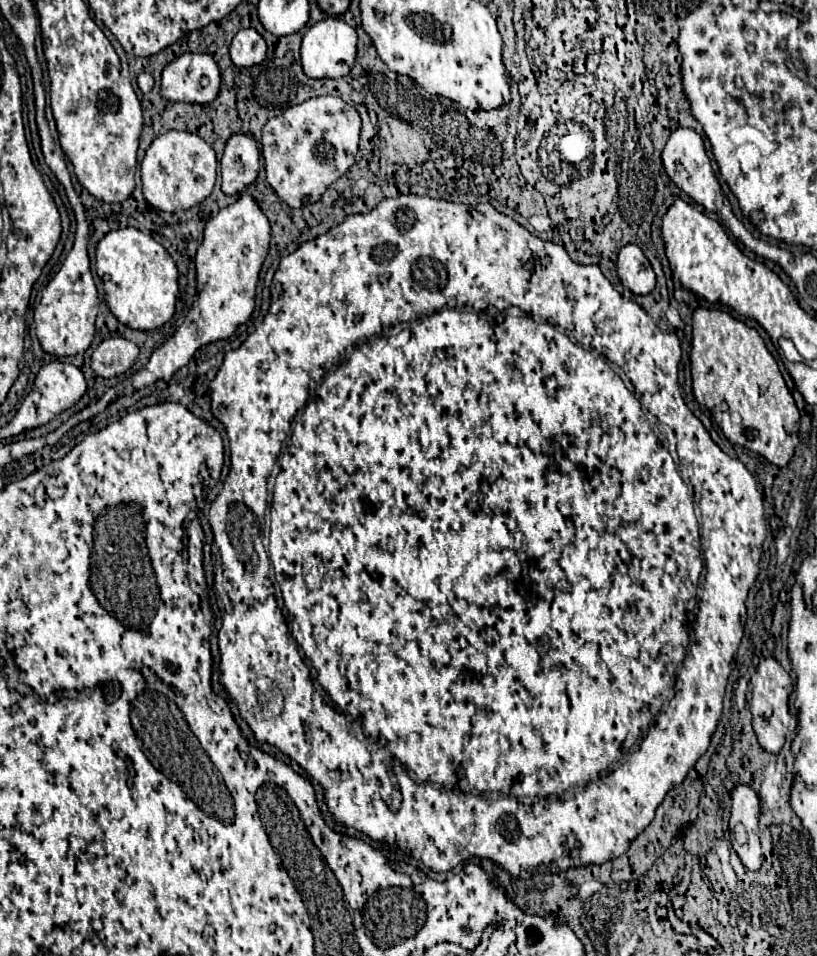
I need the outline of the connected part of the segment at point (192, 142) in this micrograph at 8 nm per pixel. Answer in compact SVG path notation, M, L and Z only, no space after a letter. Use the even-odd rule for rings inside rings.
M168 131L158 135L148 147L142 165L142 185L146 201L160 211L186 211L202 203L214 187L216 181L216 153L198 135L186 131Z

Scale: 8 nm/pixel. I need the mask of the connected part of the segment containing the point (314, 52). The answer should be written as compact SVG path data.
M326 17L322 21L318 21L316 25L312 25L302 39L302 69L308 77L312 79L326 79L326 77L344 77L352 65L354 65L354 57L356 57L356 31L342 19L334 19L334 17Z

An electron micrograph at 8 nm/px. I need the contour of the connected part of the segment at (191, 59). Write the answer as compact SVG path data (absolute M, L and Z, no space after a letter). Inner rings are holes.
M184 53L162 71L162 97L208 105L220 93L220 69L212 55Z

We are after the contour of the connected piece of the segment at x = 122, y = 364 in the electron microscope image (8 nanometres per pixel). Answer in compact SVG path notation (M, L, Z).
M124 337L104 339L90 357L90 367L100 377L116 377L128 371L138 357L138 347Z

